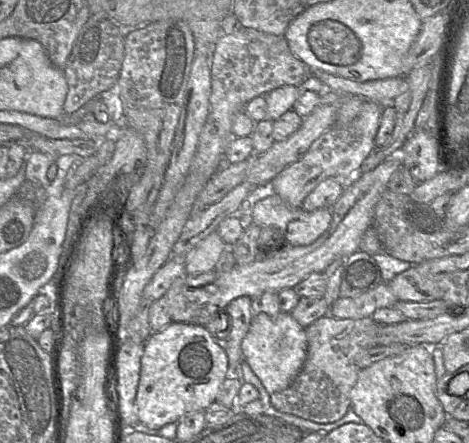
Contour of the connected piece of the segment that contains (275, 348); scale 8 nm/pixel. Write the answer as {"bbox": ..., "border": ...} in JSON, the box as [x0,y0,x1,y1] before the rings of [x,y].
{"bbox":[241,312,307,394],"border":[[[279,312],[275,317],[265,313],[254,316],[248,332],[241,342],[243,360],[261,381],[268,392],[273,394],[289,387],[303,368],[307,357],[305,328],[287,312]]]}

